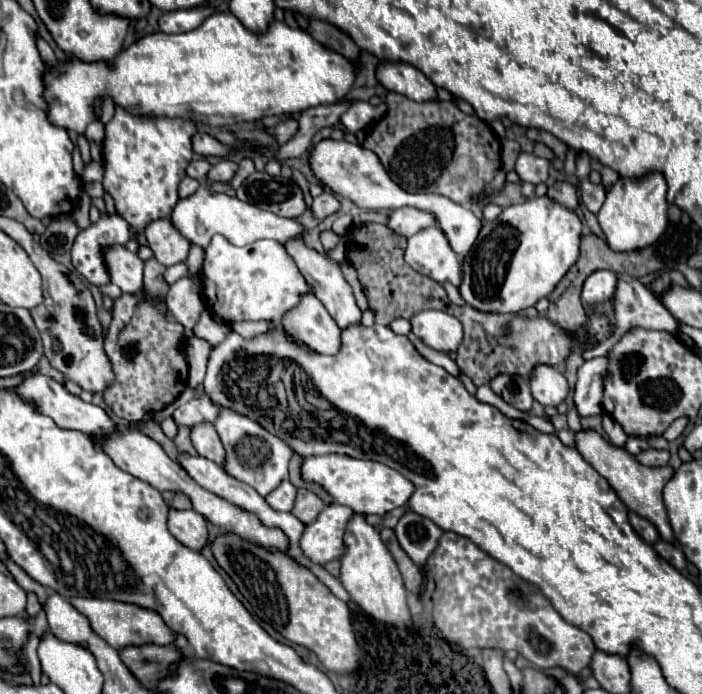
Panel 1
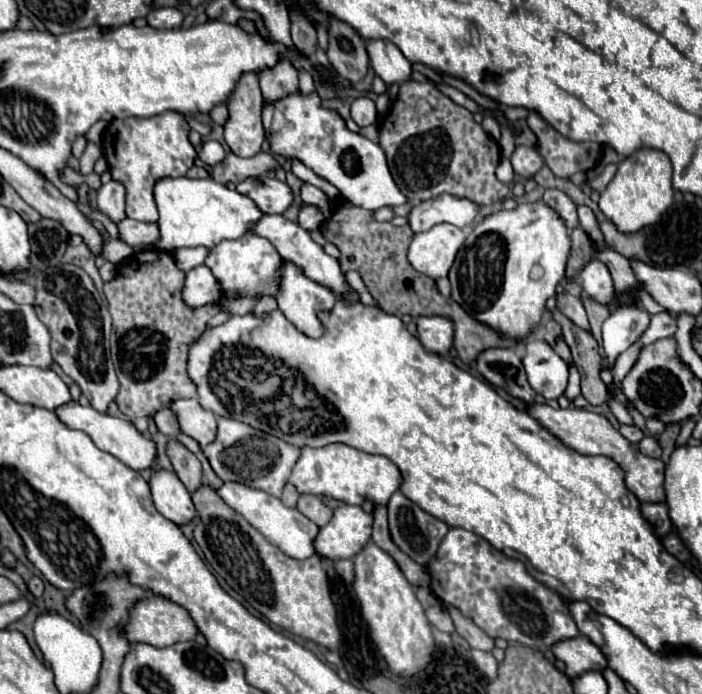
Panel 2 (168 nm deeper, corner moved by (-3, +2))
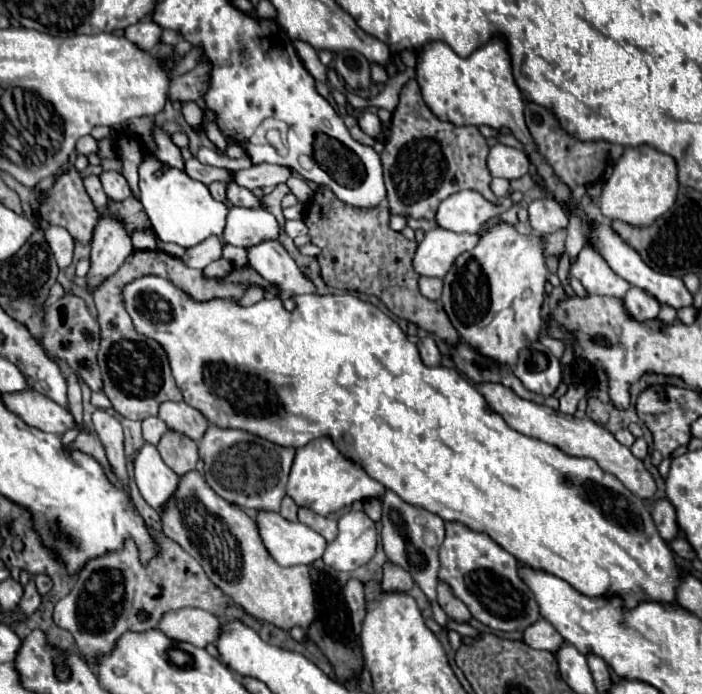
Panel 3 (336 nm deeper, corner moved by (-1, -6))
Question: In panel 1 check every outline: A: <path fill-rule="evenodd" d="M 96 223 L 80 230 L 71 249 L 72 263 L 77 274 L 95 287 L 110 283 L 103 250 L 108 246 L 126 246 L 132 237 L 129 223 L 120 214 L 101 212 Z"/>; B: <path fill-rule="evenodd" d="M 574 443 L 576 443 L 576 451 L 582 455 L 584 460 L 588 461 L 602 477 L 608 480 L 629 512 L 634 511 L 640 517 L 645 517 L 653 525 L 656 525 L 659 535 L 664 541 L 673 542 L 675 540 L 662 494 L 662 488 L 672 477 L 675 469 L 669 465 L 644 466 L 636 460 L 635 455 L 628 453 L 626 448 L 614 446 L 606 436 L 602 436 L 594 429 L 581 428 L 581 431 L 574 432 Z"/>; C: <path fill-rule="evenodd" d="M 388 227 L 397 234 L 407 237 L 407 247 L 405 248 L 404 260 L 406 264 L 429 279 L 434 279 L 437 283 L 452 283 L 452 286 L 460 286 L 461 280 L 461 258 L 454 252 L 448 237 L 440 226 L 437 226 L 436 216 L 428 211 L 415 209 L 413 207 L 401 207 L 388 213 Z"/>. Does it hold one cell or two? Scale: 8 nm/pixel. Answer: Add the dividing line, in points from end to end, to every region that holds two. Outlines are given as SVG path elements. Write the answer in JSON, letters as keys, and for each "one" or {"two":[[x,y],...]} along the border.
{"A":"one","B":"one","C":{"two":[[436,226],[432,225],[422,228],[407,238]]}}

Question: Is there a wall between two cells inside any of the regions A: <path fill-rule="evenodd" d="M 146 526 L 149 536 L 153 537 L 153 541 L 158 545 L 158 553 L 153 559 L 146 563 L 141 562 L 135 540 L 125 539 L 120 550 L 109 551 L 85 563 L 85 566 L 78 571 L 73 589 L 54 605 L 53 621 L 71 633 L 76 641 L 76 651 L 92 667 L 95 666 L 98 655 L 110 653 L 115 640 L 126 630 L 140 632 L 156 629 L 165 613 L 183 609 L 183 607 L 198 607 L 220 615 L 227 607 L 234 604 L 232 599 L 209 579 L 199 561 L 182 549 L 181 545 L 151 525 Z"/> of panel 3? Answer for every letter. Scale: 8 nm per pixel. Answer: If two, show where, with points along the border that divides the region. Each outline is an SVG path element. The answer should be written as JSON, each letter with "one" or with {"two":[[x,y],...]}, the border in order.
{"A":"one"}

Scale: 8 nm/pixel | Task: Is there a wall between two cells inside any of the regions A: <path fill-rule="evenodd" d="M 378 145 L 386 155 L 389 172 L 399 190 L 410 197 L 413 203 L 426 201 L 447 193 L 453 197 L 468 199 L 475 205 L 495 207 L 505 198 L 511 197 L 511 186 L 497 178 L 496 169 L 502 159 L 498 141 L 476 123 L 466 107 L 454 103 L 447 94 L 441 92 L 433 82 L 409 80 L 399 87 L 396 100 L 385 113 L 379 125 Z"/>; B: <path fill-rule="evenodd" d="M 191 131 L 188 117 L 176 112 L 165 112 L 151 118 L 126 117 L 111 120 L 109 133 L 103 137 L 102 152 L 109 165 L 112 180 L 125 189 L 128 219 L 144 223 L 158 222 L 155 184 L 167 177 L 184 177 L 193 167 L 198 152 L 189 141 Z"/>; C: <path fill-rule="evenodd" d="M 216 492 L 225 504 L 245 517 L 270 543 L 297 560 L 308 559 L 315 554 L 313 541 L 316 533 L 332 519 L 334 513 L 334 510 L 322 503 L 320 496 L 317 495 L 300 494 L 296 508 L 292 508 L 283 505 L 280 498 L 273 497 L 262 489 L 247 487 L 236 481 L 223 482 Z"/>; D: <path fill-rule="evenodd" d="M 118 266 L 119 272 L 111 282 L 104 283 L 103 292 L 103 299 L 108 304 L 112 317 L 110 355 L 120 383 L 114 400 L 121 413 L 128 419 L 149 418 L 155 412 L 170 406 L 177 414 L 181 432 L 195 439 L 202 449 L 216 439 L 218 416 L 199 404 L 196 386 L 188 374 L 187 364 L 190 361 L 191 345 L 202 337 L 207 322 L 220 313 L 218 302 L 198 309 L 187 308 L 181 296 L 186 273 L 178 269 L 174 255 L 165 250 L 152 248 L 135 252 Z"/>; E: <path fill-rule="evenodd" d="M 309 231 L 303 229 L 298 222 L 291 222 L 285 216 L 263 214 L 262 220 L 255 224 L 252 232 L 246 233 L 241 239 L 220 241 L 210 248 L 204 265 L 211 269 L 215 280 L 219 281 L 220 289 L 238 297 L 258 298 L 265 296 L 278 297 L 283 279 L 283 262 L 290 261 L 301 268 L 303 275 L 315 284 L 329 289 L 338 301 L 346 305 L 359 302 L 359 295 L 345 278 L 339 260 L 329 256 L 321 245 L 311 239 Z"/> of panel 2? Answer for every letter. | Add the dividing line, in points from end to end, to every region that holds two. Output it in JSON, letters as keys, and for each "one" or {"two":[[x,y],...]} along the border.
{"A":"one","B":"one","C":{"two":[[296,507],[307,517],[319,528]]},"D":{"two":[[196,397],[179,398],[170,406]]},"E":{"two":[[251,232],[266,238],[284,260]]}}

